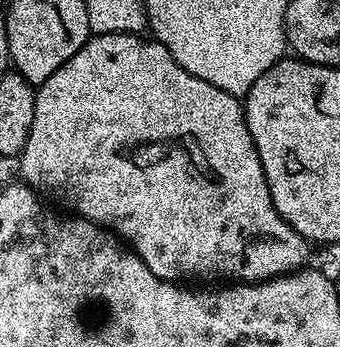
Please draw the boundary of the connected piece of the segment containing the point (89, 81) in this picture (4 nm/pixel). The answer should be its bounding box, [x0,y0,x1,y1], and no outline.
[17,34,312,283]

